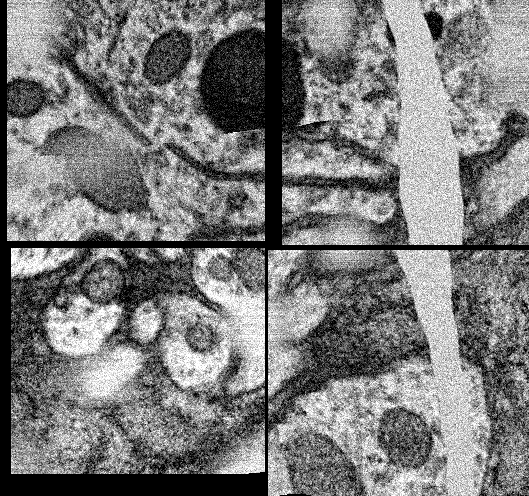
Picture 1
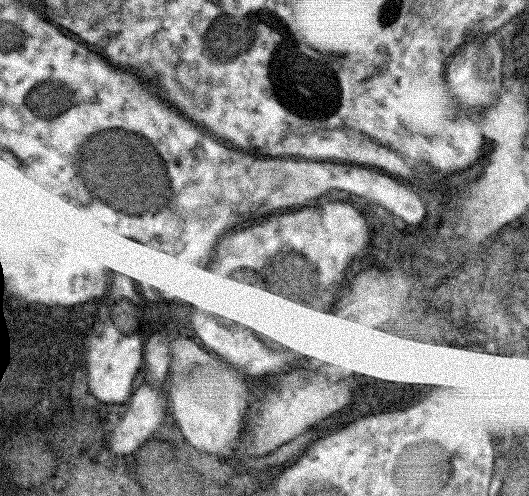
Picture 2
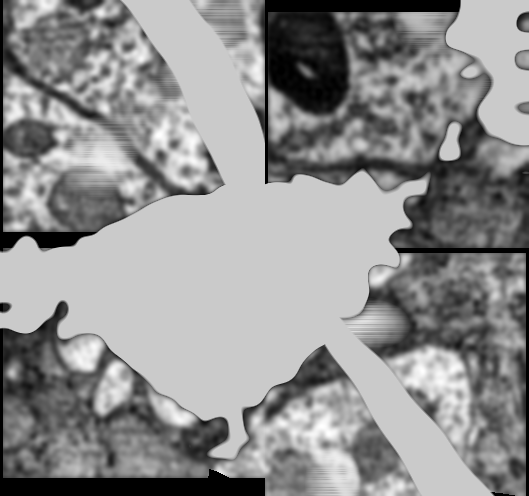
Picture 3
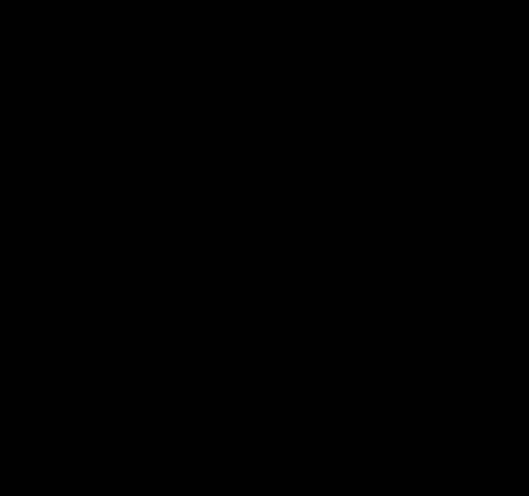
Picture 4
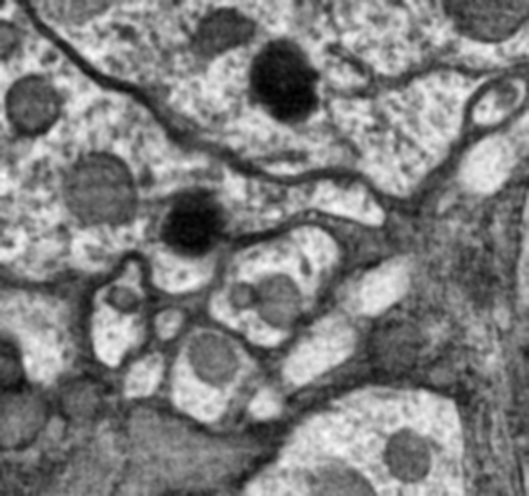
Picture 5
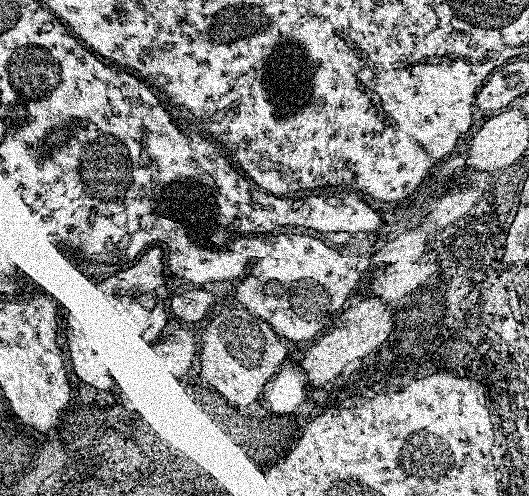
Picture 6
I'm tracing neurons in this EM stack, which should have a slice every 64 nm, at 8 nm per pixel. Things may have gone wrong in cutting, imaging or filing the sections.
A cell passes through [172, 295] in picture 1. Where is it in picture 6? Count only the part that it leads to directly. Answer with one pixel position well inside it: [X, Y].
[242, 351]

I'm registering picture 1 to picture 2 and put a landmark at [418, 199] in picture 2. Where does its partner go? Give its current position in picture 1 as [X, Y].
[391, 201]

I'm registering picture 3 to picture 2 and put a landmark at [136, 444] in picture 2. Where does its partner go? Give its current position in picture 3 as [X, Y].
[106, 412]

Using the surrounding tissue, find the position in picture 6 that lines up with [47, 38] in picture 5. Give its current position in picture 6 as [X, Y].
[44, 12]

